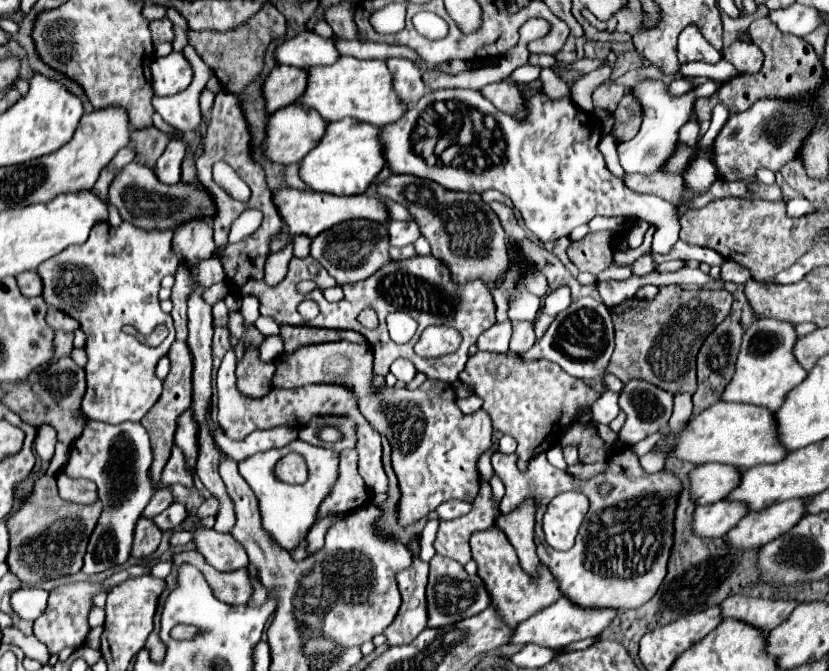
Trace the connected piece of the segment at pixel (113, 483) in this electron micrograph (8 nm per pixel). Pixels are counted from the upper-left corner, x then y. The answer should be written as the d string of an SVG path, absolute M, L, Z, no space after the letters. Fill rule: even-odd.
M87 420L83 434L71 444L69 460L59 474L87 478L95 482L99 500L103 504L101 516L97 520L97 526L89 538L89 546L85 552L83 572L87 576L99 574L103 570L109 570L111 566L127 562L133 544L135 522L157 490L149 474L151 462L153 454L149 446L149 436L139 422L105 424L97 420Z

